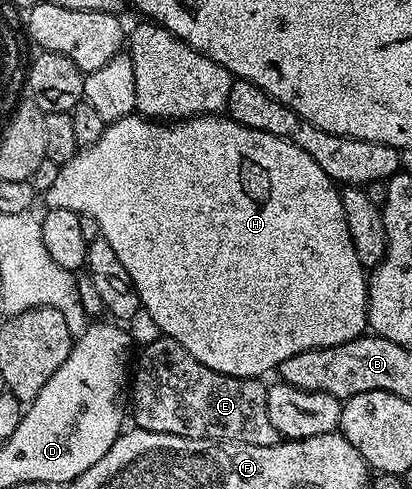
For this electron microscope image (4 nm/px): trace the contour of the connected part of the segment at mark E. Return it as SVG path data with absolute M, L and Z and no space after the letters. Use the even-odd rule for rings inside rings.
M160 334L158 338L140 353L139 364L133 367L133 378L129 383L129 415L135 418L135 427L153 433L173 433L186 439L217 439L220 443L274 445L280 442L281 436L273 429L273 421L269 421L268 384L262 378L246 379L217 373L209 369L209 365L201 365L189 349L168 335Z

